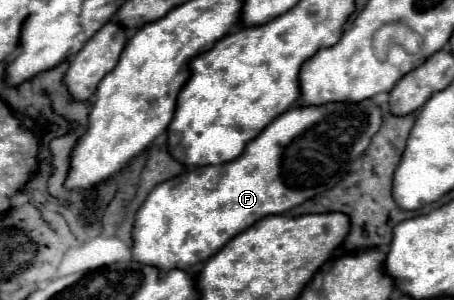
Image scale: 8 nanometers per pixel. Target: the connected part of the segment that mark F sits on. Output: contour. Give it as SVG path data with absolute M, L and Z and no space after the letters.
M371 98L361 102L329 102L323 106L293 106L277 116L265 134L249 142L249 148L231 162L219 166L195 166L159 186L147 196L133 224L133 260L161 270L189 270L191 266L209 260L231 238L253 226L257 220L283 214L293 206L333 188L343 180L345 172L369 148L373 136L383 126L383 110Z

